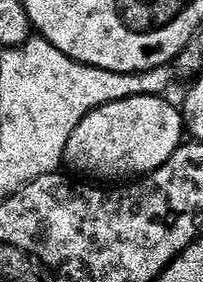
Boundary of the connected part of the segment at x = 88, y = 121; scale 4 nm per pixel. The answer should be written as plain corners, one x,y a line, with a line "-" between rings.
162,95
134,96
93,110
69,134
63,164
95,182
123,182
157,170
185,140
180,109
163,99

